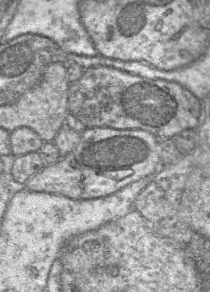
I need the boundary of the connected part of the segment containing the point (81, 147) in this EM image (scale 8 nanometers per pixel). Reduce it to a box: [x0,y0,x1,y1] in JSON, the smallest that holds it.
[23,128,161,199]

